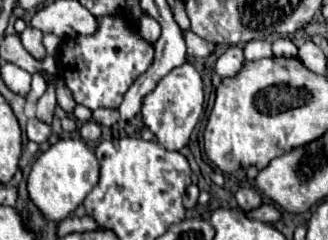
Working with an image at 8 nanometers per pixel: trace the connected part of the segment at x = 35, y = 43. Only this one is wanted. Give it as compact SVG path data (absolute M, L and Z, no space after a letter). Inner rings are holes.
M26 27L24 29L24 33L20 35L20 39L22 39L22 45L26 47L26 51L32 55L32 57L36 57L36 59L42 59L42 57L46 57L46 49L44 49L44 45L42 45L42 33L40 31L36 31L34 27Z

